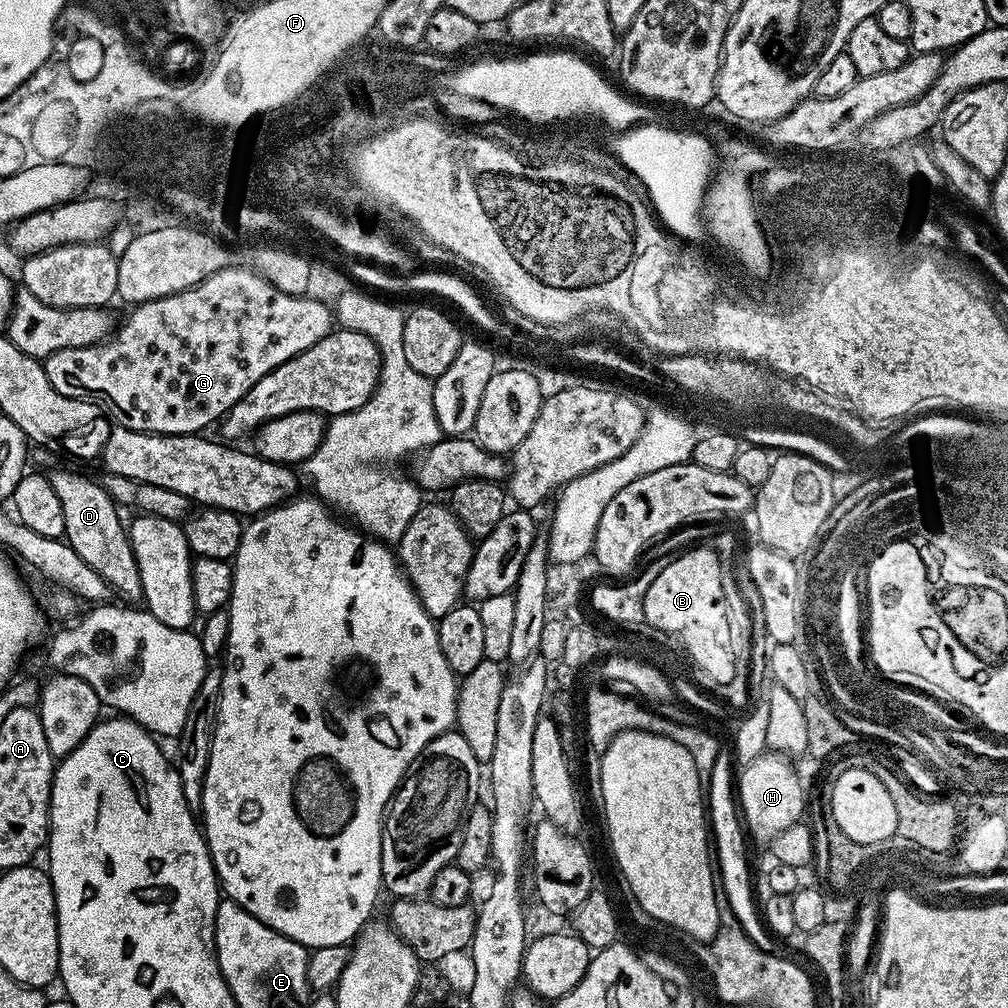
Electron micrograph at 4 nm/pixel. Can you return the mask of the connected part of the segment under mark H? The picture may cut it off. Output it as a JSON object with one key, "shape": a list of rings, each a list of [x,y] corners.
{"shape":[[[764,750],[743,765],[744,773],[738,776],[738,808],[751,839],[753,836],[756,840],[770,842],[782,834],[782,830],[801,823],[804,788],[800,785],[800,776],[796,773],[795,766],[788,760],[791,759],[785,758],[781,753]]]}

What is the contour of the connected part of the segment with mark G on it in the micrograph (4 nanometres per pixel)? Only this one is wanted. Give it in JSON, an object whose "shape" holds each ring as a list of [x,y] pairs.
{"shape":[[[239,266],[223,268],[210,274],[210,278],[206,278],[200,284],[182,290],[178,294],[170,294],[166,298],[147,300],[145,304],[135,305],[129,311],[132,313],[125,320],[123,317],[122,323],[103,344],[67,348],[50,354],[42,361],[46,370],[46,378],[50,378],[50,386],[54,386],[54,390],[58,390],[58,394],[66,394],[66,398],[74,398],[82,402],[94,402],[94,406],[98,406],[105,417],[109,416],[112,419],[113,425],[139,432],[157,432],[163,436],[200,434],[205,431],[204,427],[207,424],[214,423],[213,425],[215,425],[225,416],[261,378],[270,374],[270,370],[274,370],[282,362],[302,354],[302,350],[310,350],[310,346],[314,346],[314,342],[322,342],[322,338],[326,338],[328,333],[333,331],[333,309],[329,305],[327,308],[320,300],[311,300],[310,297],[311,295],[308,294],[303,296],[286,294],[275,288],[265,276],[261,276],[259,272],[248,266],[245,268],[239,268]]]}

